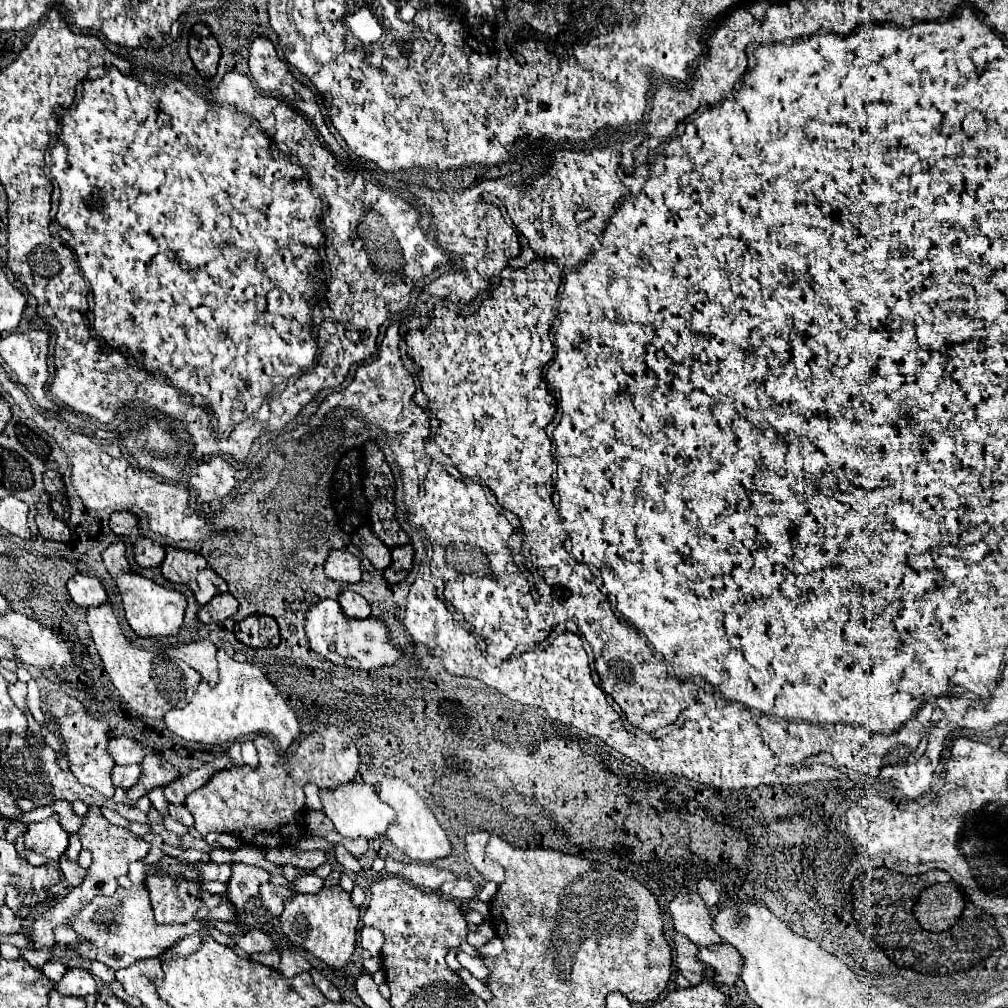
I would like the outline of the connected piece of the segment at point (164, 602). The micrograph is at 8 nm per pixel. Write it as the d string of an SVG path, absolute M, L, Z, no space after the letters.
M121 541L115 543L115 545L109 545L101 557L103 557L103 563L105 563L109 575L113 577L113 581L119 587L119 593L123 597L127 623L131 625L131 629L141 637L177 635L177 631L183 623L183 613L185 613L185 607L187 607L187 599L175 589L165 589L165 587L157 585L155 581L133 573L129 563L127 563L127 557L125 557L125 543L121 543Z

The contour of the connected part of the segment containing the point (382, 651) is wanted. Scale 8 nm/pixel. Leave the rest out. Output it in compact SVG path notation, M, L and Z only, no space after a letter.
M323 599L319 601L309 613L305 621L305 631L311 643L311 649L325 659L347 665L351 669L378 669L385 665L397 663L405 653L401 647L393 645L389 639L389 625L383 623L383 619L367 617L367 619L347 619L343 615L343 609L339 607L339 601L335 599Z

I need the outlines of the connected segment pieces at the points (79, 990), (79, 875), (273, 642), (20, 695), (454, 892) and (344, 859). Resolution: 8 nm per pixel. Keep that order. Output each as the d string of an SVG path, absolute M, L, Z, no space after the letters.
M67 969L67 973L55 985L55 989L61 995L85 997L89 993L95 993L97 991L97 985L95 985L95 981L93 981L93 977L91 977L89 971L85 971L85 969Z
M61 857L59 865L61 865L61 873L63 873L63 877L65 877L73 887L77 887L79 883L83 883L83 879L87 877L87 869L79 867L75 861L69 861L67 857Z
M249 615L247 619L235 623L235 637L249 647L277 647L281 641L279 627L269 615Z
M9 683L9 697L13 699L13 703L19 707L19 709L27 709L25 705L25 693L27 693L27 687L25 683Z
M457 879L457 881L443 883L439 893L447 899L453 897L453 899L459 899L459 901L471 901L477 895L477 887L469 879Z
M337 847L335 855L337 855L337 861L339 861L347 871L357 871L357 869L359 869L359 861L357 861L345 847Z

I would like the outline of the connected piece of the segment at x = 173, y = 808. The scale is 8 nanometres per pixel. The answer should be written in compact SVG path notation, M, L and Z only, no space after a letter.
M168 805L168 814L171 818L191 827L194 825L194 819L188 809L183 805Z

